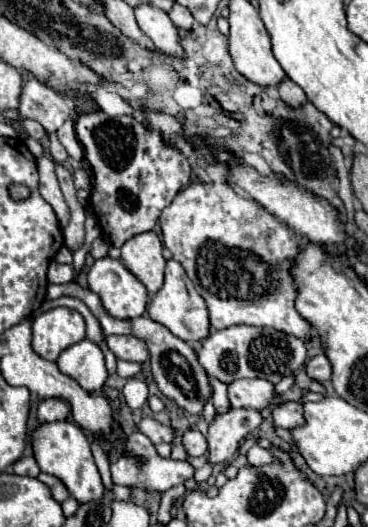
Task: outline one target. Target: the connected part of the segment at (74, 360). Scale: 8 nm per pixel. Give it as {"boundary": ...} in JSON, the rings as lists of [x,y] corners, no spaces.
{"boundary":[[[88,339],[64,349],[56,363],[64,375],[76,379],[90,393],[100,391],[108,377],[100,347]]]}

